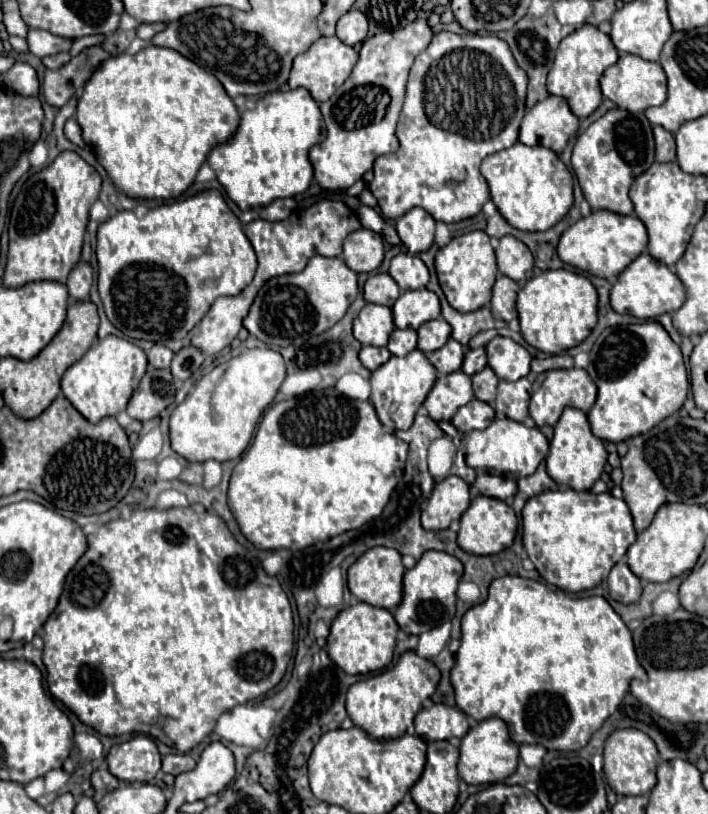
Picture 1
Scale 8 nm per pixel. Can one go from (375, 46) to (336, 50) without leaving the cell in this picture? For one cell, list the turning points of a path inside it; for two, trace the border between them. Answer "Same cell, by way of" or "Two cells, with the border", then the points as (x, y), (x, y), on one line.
Two cells, with the border (319, 104), (327, 101), (336, 92), (336, 89), (339, 89), (344, 84), (344, 81), (350, 77), (358, 62), (359, 52)

